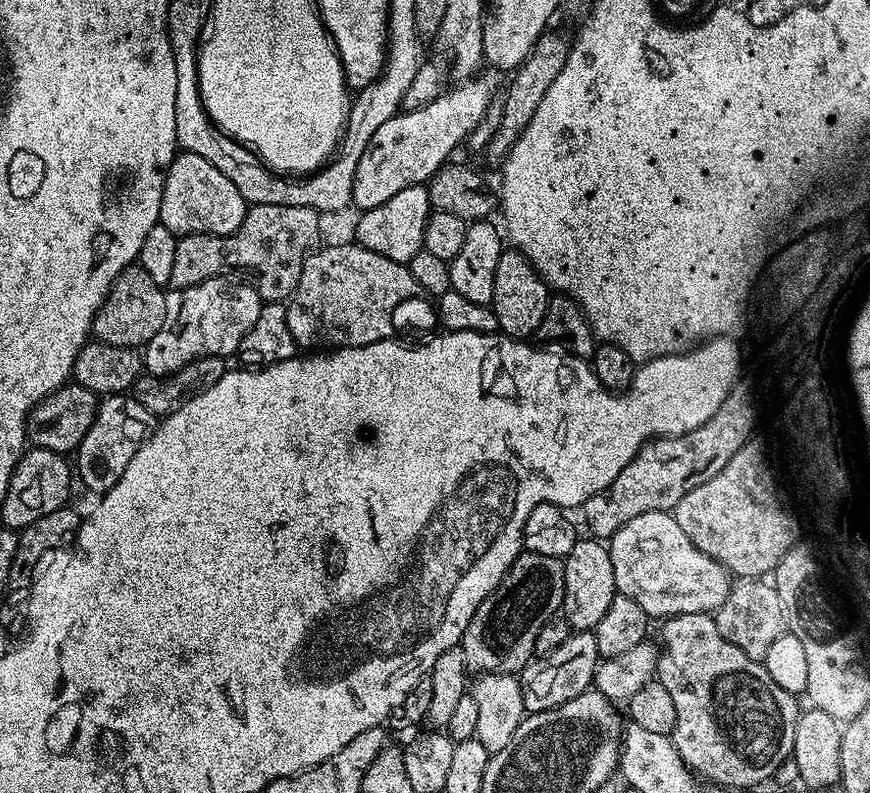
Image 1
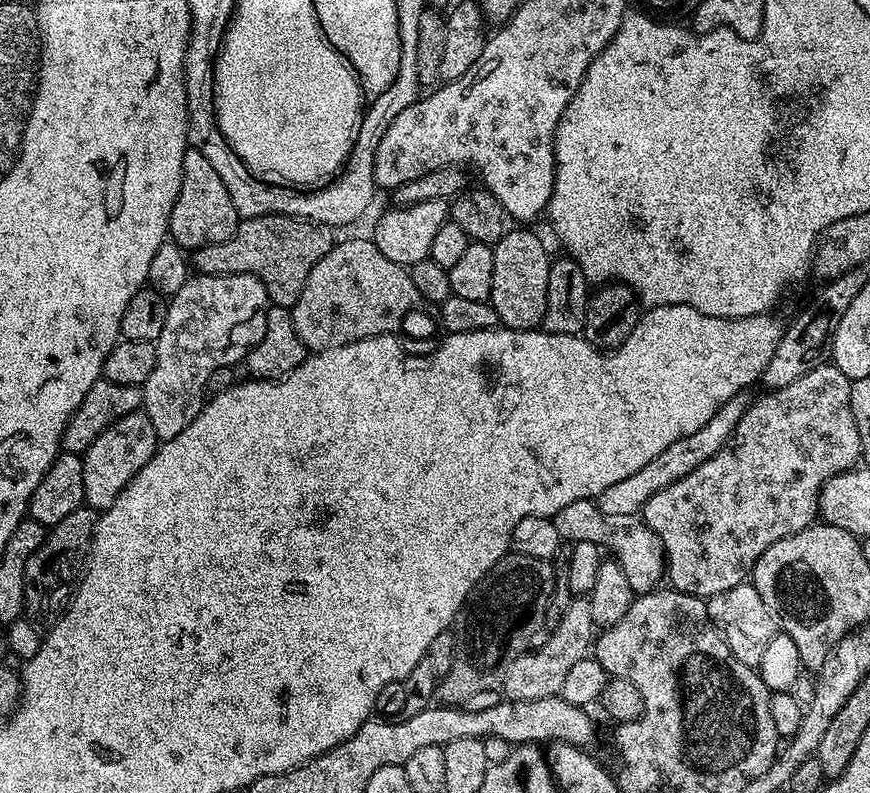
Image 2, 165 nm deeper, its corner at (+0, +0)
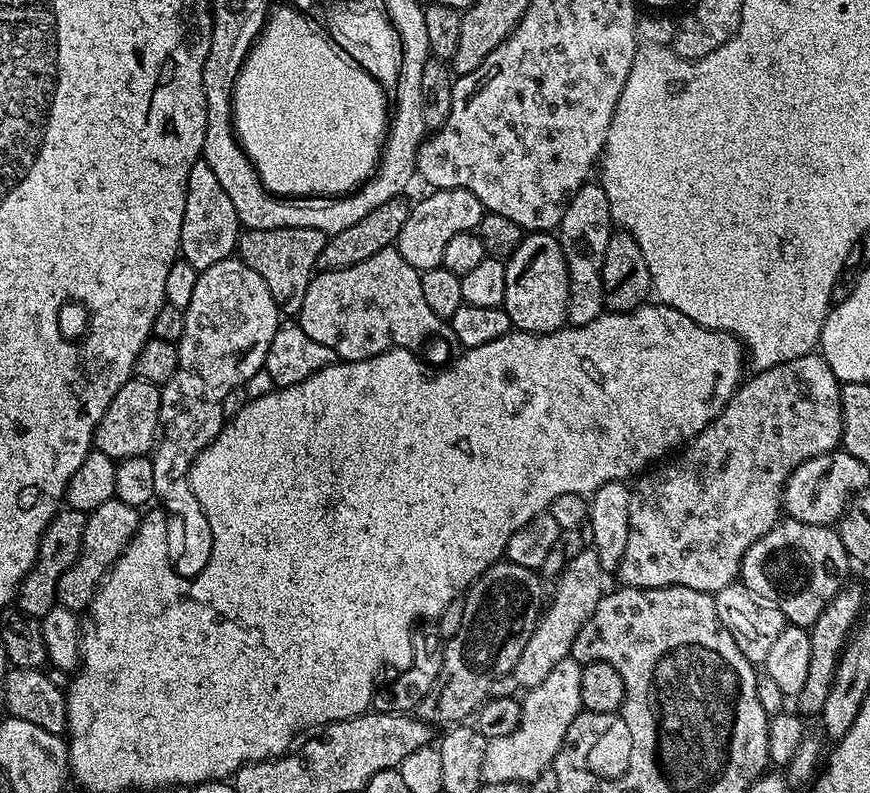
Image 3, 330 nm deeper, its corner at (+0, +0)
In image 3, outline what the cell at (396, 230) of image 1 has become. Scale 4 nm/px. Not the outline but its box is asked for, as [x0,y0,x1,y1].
[395,188,485,272]

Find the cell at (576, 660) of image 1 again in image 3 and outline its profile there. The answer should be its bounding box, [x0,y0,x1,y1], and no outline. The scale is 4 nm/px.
[510,546,606,690]

